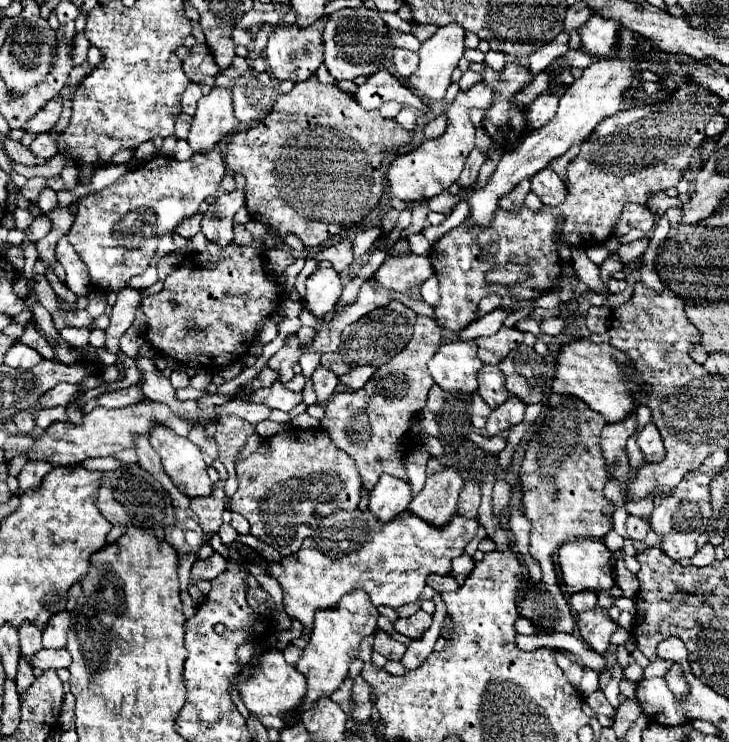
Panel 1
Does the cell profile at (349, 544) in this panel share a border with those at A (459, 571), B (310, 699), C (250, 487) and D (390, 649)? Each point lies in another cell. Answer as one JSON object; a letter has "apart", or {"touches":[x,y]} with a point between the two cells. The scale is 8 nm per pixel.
{"A":{"touches":[452,560]},"B":{"touches":[339,603]},"C":{"touches":[317,527]},"D":"apart"}

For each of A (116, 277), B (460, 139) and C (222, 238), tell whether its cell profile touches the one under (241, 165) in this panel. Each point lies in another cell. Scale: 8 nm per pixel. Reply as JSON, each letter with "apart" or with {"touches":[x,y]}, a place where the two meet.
{"A":{"touches":[223,156]},"B":{"touches":[388,183]},"C":{"touches":[244,197]}}

